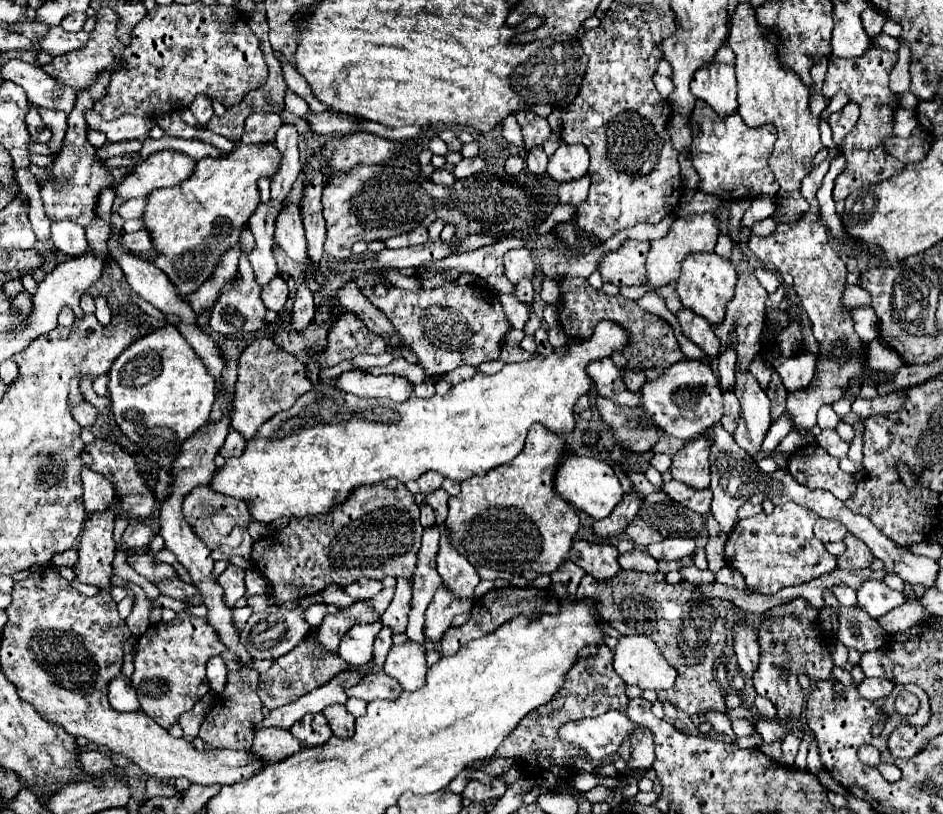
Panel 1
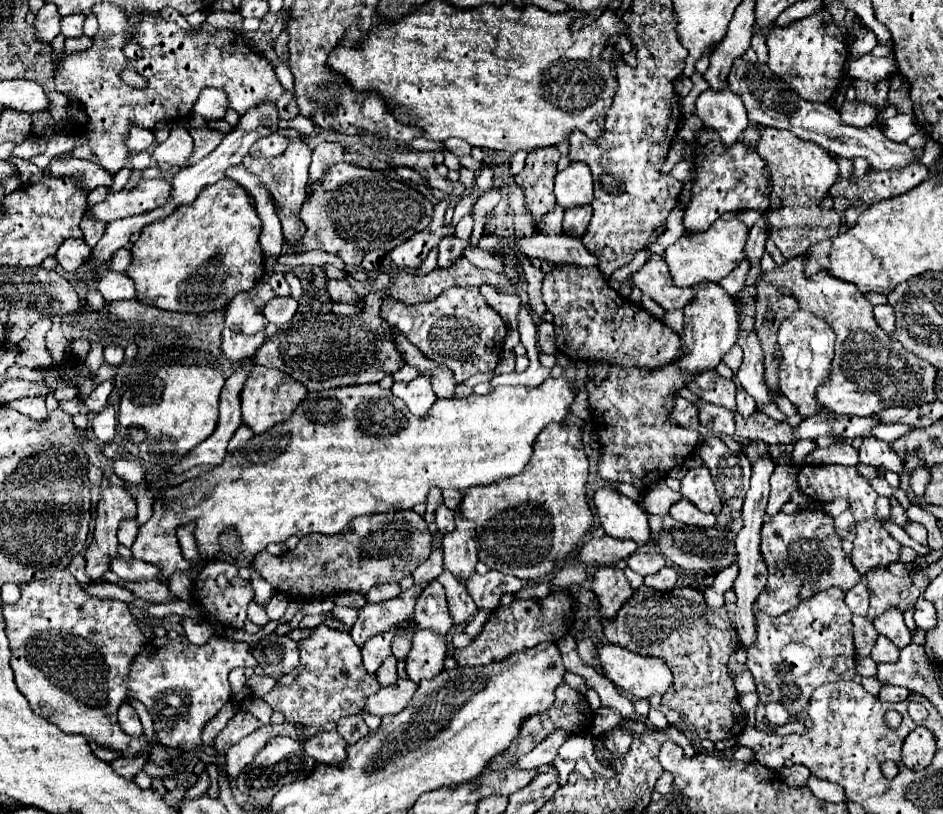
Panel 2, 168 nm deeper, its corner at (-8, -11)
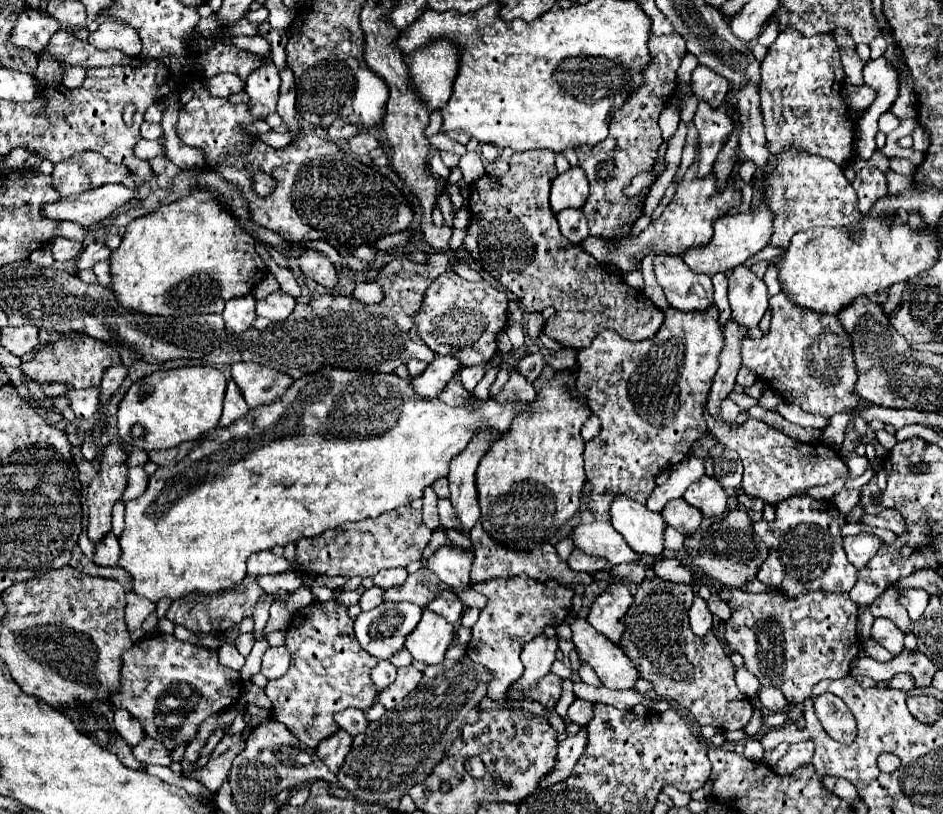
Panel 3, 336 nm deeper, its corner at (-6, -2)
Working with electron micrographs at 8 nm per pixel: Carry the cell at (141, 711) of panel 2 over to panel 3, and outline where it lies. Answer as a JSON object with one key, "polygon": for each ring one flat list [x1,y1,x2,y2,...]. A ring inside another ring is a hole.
{"polygon":[[144,737,140,747,134,747,132,753,138,761,144,761,144,763,156,763,156,765,170,765,172,763,170,751,166,751,162,745,158,745,158,741,154,741,150,737]]}

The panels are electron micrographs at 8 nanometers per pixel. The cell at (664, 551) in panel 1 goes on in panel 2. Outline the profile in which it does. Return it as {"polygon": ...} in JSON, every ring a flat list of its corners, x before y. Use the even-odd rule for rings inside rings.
{"polygon":[[644,550,644,552,634,552,632,556,628,556,626,558,626,564,634,572,638,572,640,576,646,576,646,574,656,574,660,568,664,568,666,566,666,560,658,552]]}

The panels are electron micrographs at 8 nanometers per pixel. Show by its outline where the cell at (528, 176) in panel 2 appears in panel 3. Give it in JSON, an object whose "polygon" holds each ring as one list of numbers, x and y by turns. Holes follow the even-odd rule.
{"polygon":[[546,149,514,153,508,161,510,169,504,175,482,175,468,187,468,209,472,213,472,221,464,237,464,249,504,289,512,291,528,313,554,307,556,315,546,321,544,333,568,349,588,347,594,335,598,335,602,329,612,329,628,341,644,341,654,337,664,321,664,313,652,301,648,301,644,293,634,291,630,285,626,285,620,275,612,275,600,269,598,261,590,253,582,251,580,245,566,241,560,233,556,215,552,213,548,203,552,179,556,179,558,175,554,167,554,157,556,153]]}

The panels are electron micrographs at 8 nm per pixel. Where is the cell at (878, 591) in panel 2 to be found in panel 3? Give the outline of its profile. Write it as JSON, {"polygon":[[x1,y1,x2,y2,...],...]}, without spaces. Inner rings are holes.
{"polygon":[[888,587,872,605,870,605,870,613,874,617,886,617,886,619,892,619,896,623,896,627,900,631,904,631,904,635,912,633,912,621,910,617,906,615,906,609,898,603,898,591]]}

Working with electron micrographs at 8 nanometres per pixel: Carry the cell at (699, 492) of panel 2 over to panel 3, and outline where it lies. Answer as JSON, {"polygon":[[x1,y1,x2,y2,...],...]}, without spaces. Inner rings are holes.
{"polygon":[[708,475,686,489,684,501,700,509,702,515,710,519,722,519,726,513,726,493,720,483]]}

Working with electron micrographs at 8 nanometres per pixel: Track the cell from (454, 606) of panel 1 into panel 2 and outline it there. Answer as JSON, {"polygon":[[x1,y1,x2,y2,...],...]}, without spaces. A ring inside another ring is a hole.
{"polygon":[[442,572,438,576,438,580,442,582,442,586,446,590,448,610,450,610,450,616,452,616,454,624,456,626,464,626,478,612,472,596,466,590,466,584,460,582,460,580,456,580,450,572]]}

